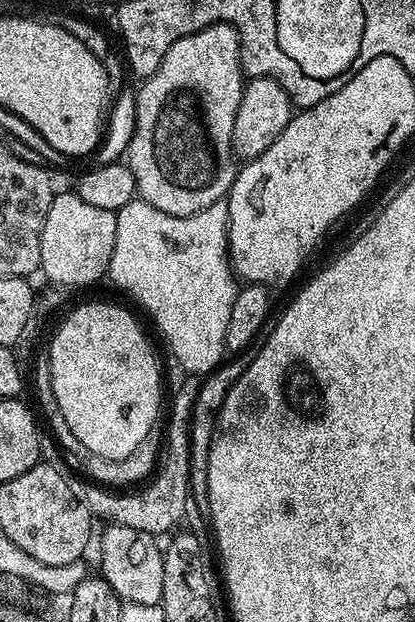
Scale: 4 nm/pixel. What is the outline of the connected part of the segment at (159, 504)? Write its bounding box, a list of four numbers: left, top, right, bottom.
[41,376,200,536]

